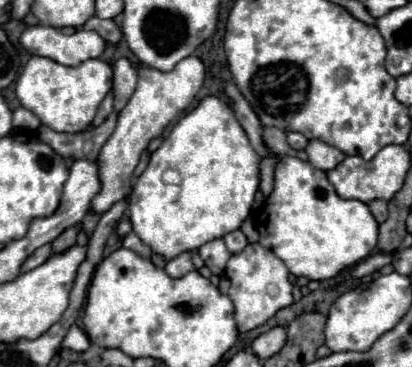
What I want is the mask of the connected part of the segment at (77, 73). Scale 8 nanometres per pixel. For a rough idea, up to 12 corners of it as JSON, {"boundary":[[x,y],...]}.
{"boundary":[[32,56],[16,96],[56,132],[86,130],[112,66]]}

